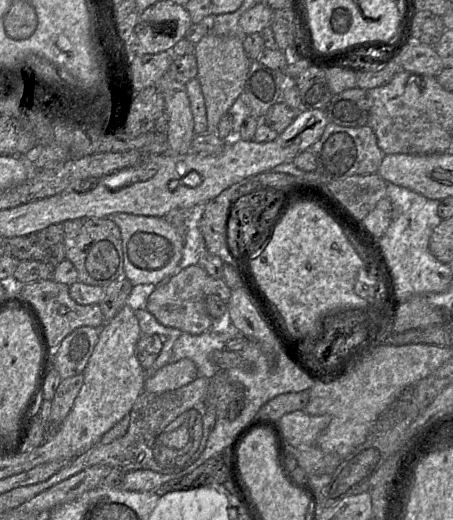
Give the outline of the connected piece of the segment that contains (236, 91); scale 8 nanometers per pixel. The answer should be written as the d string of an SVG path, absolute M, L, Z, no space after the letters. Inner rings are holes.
M206 33L194 46L197 62L197 78L200 82L206 105L208 133L217 134L221 117L229 111L234 101L241 95L250 67L250 58L243 48L243 38L220 37Z

